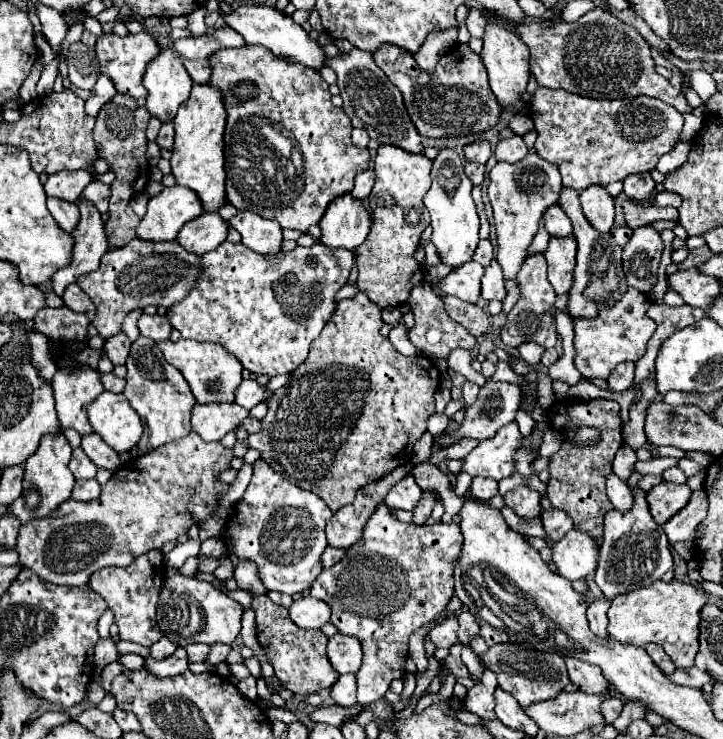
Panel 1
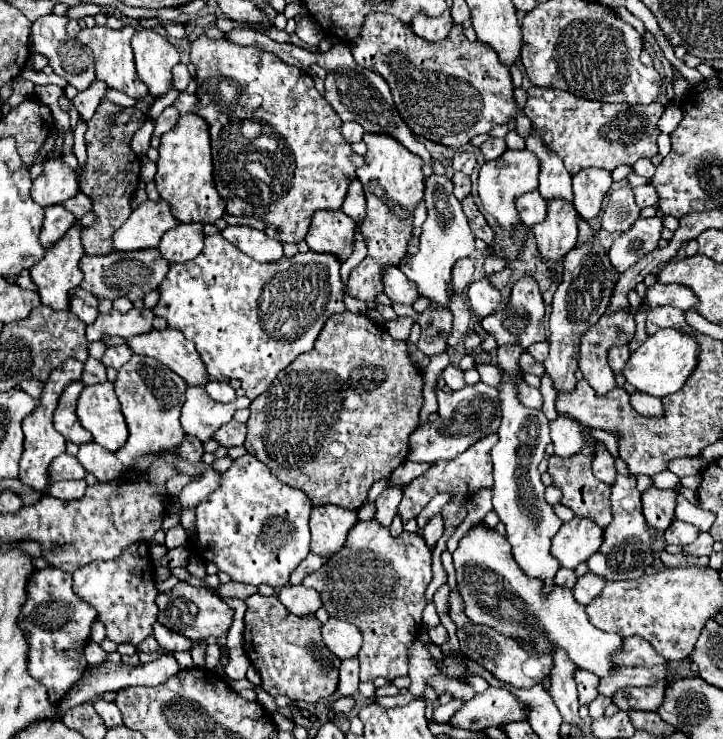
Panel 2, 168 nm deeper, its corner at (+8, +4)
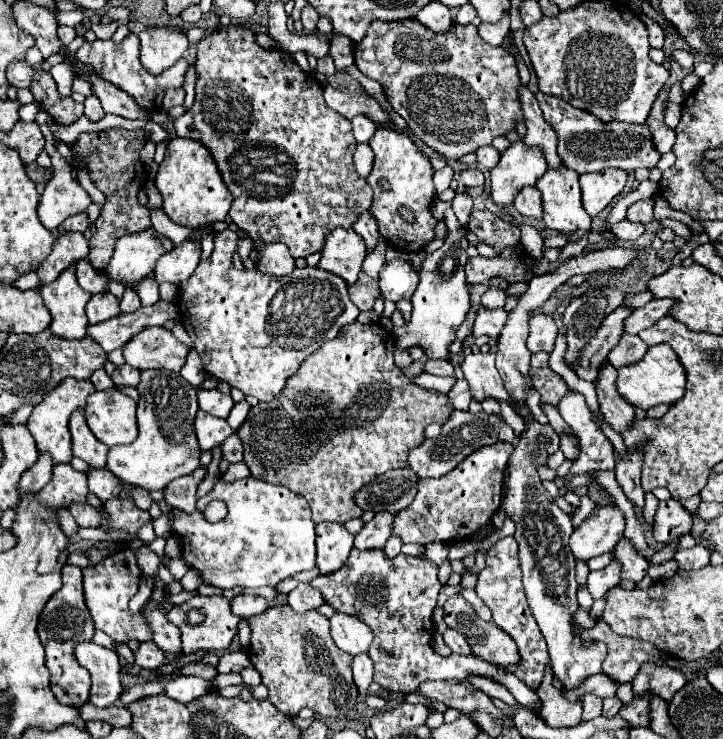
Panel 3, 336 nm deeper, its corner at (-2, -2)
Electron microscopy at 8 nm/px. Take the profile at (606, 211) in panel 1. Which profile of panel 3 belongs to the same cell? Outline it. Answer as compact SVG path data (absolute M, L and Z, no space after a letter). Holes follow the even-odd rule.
M600 171L580 175L582 205L590 217L596 217L626 185L626 171Z

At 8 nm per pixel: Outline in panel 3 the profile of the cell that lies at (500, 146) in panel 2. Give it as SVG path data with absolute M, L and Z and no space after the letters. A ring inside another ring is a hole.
M492 145L480 147L480 149L476 151L476 155L478 155L478 165L482 165L482 167L486 167L486 169L496 167L498 161L500 161L500 151L498 151L496 147L492 147Z

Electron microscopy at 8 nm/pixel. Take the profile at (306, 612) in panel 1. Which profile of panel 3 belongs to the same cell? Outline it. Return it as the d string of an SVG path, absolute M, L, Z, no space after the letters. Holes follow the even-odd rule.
M300 583L294 591L288 593L288 605L296 613L306 613L306 611L312 611L312 609L318 609L322 603L324 603L322 593L308 583Z

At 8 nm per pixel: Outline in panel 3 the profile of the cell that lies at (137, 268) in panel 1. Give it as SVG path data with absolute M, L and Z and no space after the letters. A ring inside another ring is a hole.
M82 259L76 263L76 279L78 279L80 287L86 289L88 293L104 293L108 283L112 281L106 275L106 271L92 267L88 259Z

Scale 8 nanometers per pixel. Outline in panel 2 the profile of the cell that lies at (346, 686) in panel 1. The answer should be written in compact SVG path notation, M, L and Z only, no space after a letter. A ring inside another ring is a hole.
M350 657L340 665L340 683L338 695L354 695L358 689L358 657Z

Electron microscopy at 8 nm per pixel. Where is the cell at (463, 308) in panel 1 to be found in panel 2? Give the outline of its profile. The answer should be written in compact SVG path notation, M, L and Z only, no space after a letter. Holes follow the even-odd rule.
M426 309L420 317L418 323L422 327L420 335L420 351L424 355L436 355L444 351L447 347L448 335L452 329L452 313L448 309Z

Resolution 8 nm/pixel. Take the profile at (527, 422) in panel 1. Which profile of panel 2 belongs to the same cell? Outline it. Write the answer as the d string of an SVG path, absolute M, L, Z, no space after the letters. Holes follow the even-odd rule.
M522 379L520 385L518 385L518 393L520 393L522 405L534 407L534 409L542 409L542 395L540 395L540 391L534 389L534 387L528 387L524 379Z

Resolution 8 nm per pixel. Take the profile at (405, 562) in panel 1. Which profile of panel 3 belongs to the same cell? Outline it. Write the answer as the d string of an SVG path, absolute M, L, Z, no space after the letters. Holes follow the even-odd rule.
M354 547L348 561L338 571L316 577L312 587L322 591L324 601L336 611L354 615L372 629L374 641L368 655L374 661L374 681L384 689L412 693L422 681L428 679L468 681L472 675L480 675L504 685L520 705L540 713L542 703L536 691L510 671L502 671L476 655L436 655L432 649L432 611L436 607L442 583L438 581L438 565L426 557L408 557L400 553L398 557L390 559L382 549L358 551Z

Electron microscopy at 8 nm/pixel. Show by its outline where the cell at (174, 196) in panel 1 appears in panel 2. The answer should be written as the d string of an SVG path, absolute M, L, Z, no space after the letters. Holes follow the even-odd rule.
M146 201L134 213L130 219L114 231L112 249L114 251L142 251L142 249L154 249L160 241L160 237L174 229L178 225L178 219L172 215L170 205L166 201Z

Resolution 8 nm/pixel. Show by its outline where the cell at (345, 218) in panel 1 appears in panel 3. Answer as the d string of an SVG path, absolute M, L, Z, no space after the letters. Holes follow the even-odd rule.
M338 227L326 235L318 267L340 275L348 285L352 285L360 273L366 253L366 243L356 235L356 231Z

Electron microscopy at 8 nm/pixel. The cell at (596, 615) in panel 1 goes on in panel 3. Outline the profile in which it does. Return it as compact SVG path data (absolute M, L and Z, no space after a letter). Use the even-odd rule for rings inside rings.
M610 563L610 565L606 565L604 569L600 569L600 571L592 571L590 575L588 575L588 591L590 591L590 595L592 595L592 599L594 601L598 601L598 599L602 599L612 587L616 587L620 583L620 563Z

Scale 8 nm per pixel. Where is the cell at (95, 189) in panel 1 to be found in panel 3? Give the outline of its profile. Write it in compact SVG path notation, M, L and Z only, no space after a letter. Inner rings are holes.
M76 213L68 217L60 227L60 231L80 231L80 233L84 233L86 229L88 229L88 213Z

